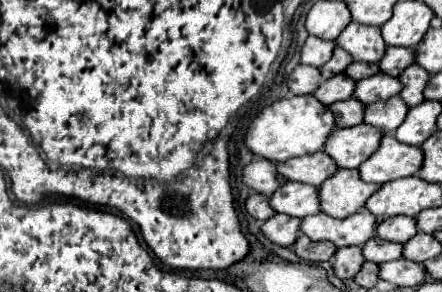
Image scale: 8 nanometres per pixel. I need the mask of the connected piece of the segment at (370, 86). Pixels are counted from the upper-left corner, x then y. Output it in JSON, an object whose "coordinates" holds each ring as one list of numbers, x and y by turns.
{"coordinates":[[376,73,376,75,356,83,354,97,360,99,362,103,370,105,370,103,376,103,376,101,386,101,394,95,400,95,400,87,404,87,404,85,400,83,398,77]]}

